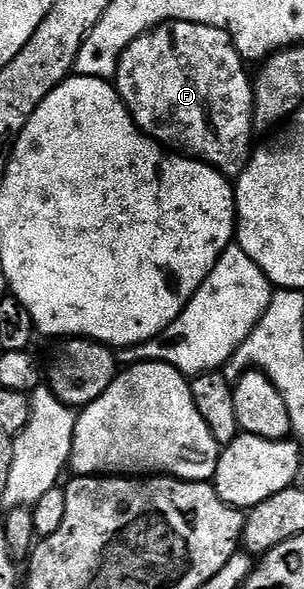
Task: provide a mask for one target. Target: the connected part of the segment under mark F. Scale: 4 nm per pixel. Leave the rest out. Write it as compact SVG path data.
M178 21L175 23L165 23L152 31L140 36L137 40L130 42L126 46L126 50L120 56L118 68L114 83L116 93L122 98L122 102L130 110L130 114L134 118L134 122L144 132L155 140L157 144L164 145L165 149L171 150L173 153L181 156L187 156L193 160L203 160L211 168L217 168L223 176L229 178L239 178L244 172L244 167L248 164L248 158L254 151L254 143L252 144L252 136L254 137L254 125L252 123L252 112L256 109L256 94L254 91L254 80L246 69L246 61L240 56L239 50L231 40L230 33L215 29L214 26L191 24L188 21Z

